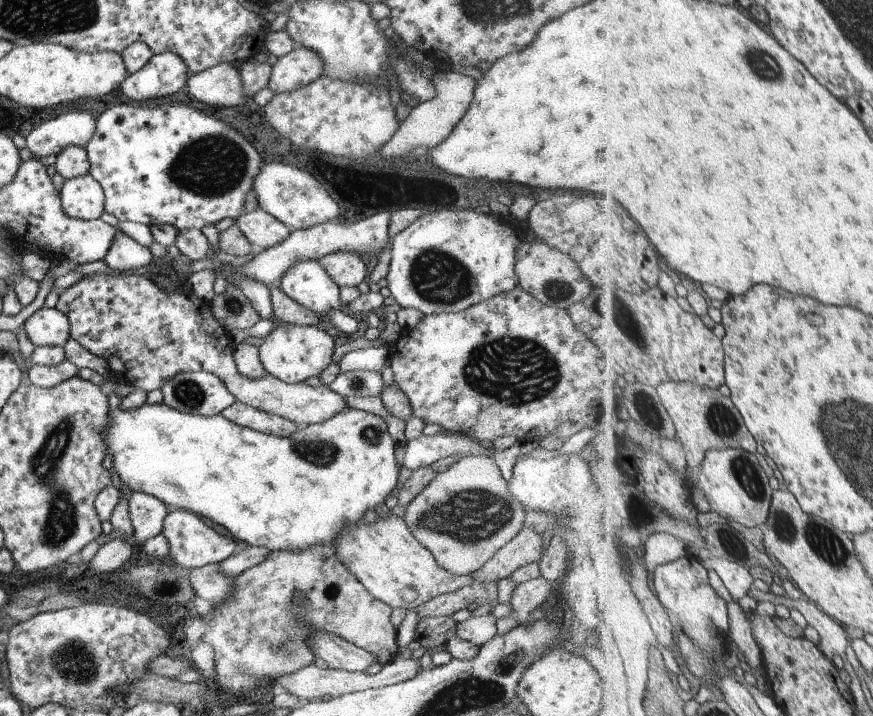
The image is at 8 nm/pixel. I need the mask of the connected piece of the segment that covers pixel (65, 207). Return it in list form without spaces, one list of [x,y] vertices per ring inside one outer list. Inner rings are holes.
[[[89,173],[65,180],[58,196],[61,210],[69,218],[88,221],[104,212],[103,192]]]

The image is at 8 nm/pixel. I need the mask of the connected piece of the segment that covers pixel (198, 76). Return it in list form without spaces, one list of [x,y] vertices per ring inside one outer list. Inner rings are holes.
[[[217,64],[187,76],[185,91],[189,96],[209,106],[239,106],[247,102],[247,96],[241,86],[238,67],[229,64]]]

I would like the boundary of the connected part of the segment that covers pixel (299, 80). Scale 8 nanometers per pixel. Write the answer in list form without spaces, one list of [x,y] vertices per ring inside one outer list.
[[[295,47],[278,57],[271,66],[267,86],[271,92],[285,93],[301,88],[323,74],[323,60],[307,48]]]

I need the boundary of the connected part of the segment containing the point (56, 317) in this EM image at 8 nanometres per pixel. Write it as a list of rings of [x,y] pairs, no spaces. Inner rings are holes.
[[[55,308],[35,310],[25,323],[25,334],[34,347],[63,348],[69,337],[69,320]]]

